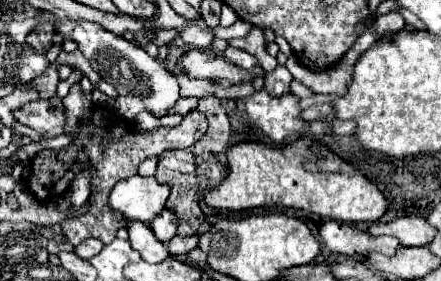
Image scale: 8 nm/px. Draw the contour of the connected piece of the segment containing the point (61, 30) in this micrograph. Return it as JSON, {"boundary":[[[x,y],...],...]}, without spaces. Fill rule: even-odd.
{"boundary":[[[55,18],[53,30],[63,38],[77,40],[79,50],[85,52],[85,58],[89,60],[91,68],[99,72],[99,76],[117,88],[119,98],[115,104],[115,114],[131,120],[143,110],[151,110],[155,116],[163,116],[179,98],[179,86],[173,74],[169,74],[163,64],[159,64],[155,58],[151,58],[145,50],[131,44],[123,36],[111,34],[103,30],[103,26],[87,20],[67,20],[67,18]]]}

